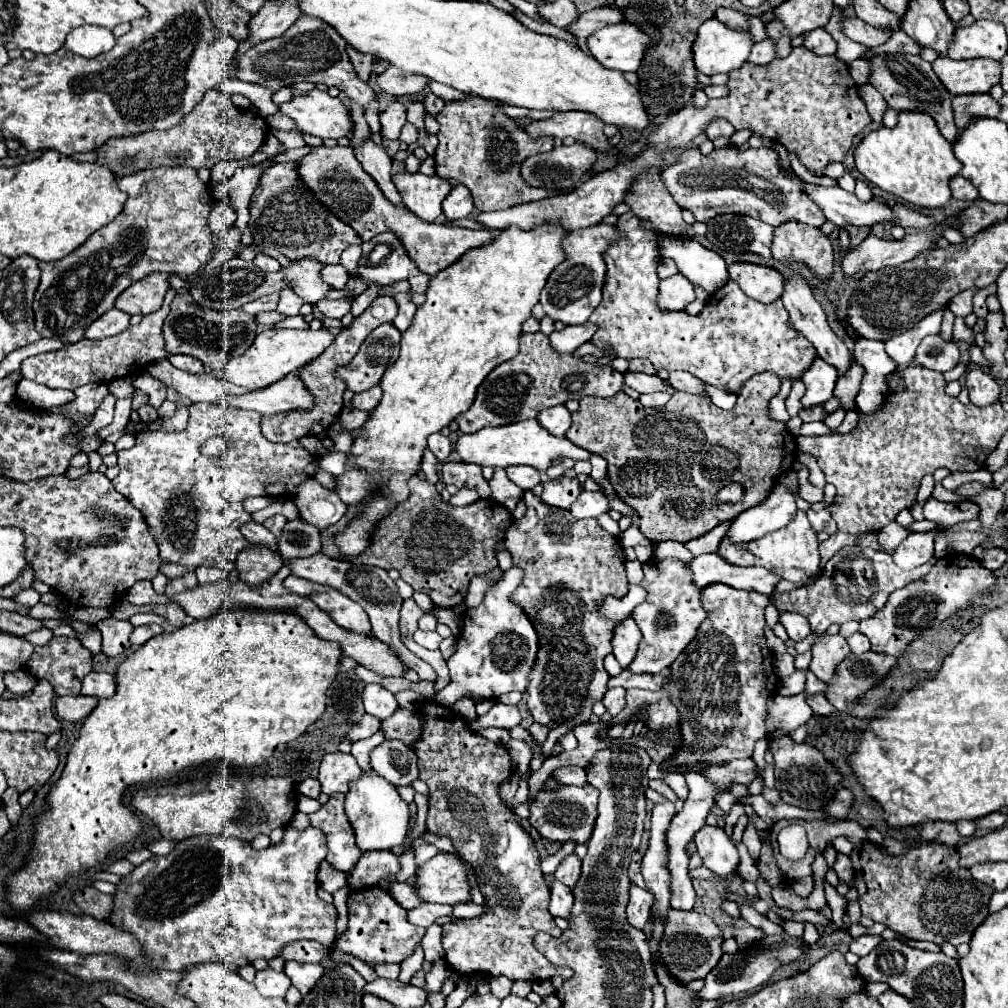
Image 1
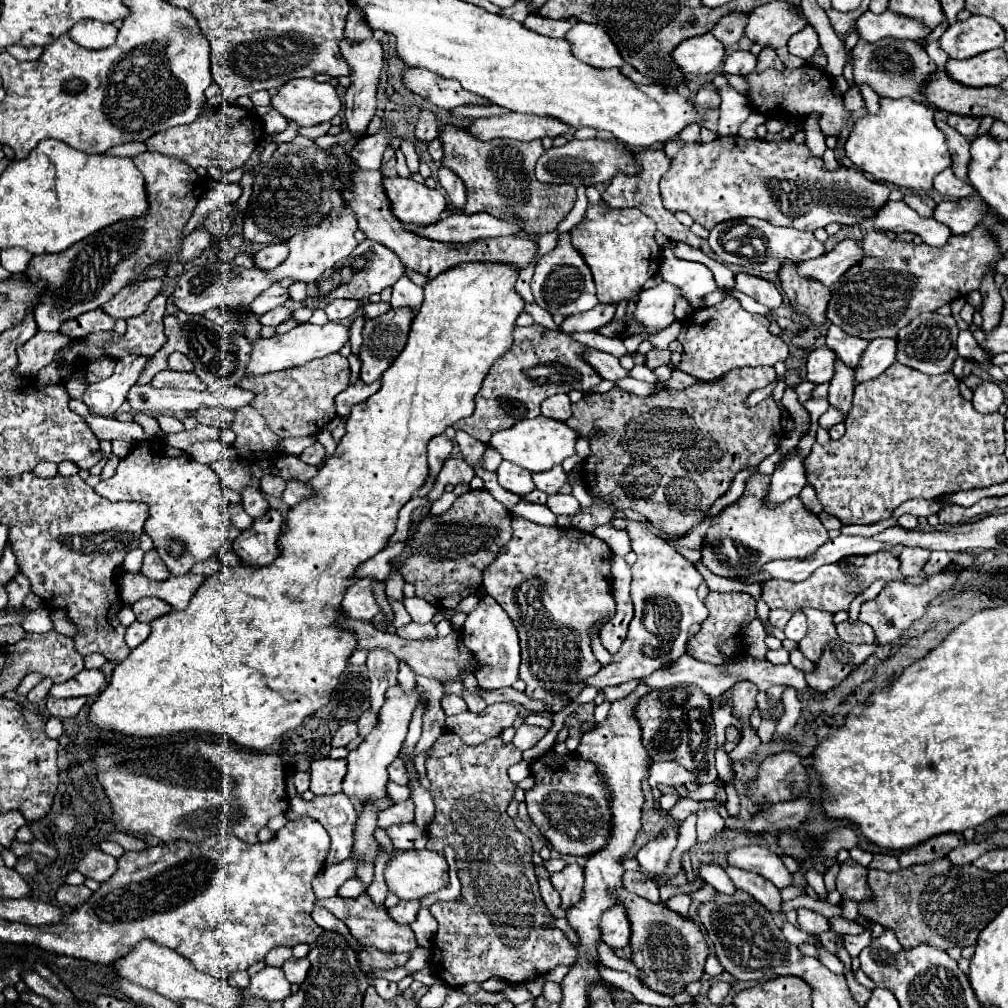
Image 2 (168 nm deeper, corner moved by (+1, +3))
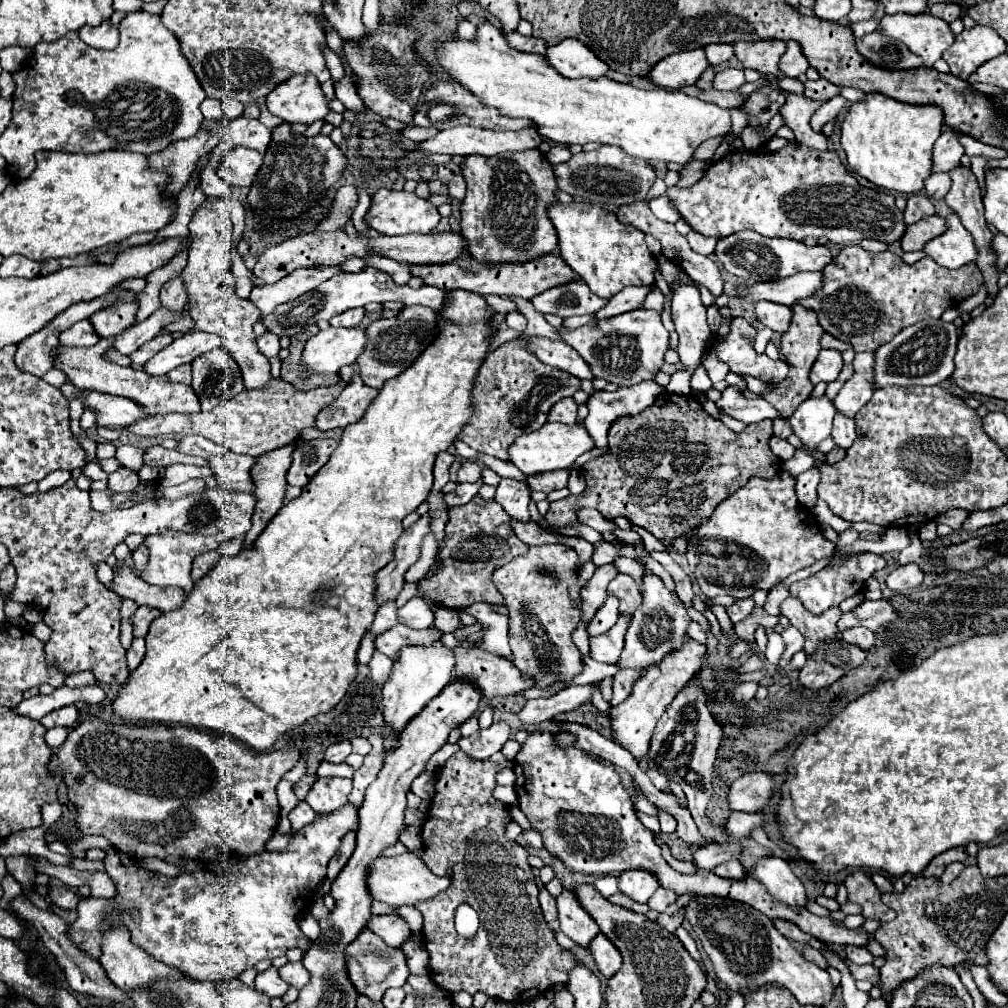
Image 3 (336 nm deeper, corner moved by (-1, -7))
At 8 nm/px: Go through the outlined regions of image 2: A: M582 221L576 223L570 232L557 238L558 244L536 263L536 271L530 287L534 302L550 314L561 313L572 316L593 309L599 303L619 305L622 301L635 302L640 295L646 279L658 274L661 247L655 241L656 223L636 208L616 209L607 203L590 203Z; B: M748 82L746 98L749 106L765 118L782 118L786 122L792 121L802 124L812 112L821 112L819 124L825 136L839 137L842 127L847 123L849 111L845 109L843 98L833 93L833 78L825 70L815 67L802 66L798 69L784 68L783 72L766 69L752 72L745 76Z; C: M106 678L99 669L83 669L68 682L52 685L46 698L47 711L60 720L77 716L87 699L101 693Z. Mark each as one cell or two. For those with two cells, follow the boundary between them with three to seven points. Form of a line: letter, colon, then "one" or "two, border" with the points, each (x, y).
A: two, border (569, 232), (571, 244), (582, 256), (591, 273), (596, 297), (599, 301)
B: one
C: two, border (48, 696), (65, 698), (82, 695), (87, 698)

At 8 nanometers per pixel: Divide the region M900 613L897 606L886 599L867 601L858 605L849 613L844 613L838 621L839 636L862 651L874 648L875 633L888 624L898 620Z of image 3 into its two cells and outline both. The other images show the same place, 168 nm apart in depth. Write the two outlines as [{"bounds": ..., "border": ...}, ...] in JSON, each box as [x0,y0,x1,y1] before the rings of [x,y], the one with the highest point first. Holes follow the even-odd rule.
[{"bounds":[838,599,900,633],"border":[[[886,599],[865,600],[853,611],[842,614],[838,621],[838,628],[839,632],[842,632],[851,627],[861,626],[876,633],[881,628],[887,627],[888,624],[893,624],[898,617],[900,613],[893,602]]]},{"bounds":[839,627,876,651],"border":[[[851,627],[845,631],[839,632],[841,639],[845,643],[850,643],[855,647],[859,647],[862,651],[869,651],[870,648],[874,648],[874,642],[876,640],[875,633],[867,629],[867,627]]]}]

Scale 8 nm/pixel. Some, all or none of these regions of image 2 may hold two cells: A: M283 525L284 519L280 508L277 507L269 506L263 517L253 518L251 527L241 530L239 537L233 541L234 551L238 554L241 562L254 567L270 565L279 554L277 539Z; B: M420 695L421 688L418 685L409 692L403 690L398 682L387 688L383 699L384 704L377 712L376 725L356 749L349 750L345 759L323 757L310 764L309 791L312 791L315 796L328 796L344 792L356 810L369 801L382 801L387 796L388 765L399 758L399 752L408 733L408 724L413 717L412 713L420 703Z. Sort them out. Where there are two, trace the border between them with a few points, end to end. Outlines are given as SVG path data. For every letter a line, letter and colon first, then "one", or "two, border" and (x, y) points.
A: one
B: two, border (346, 758), (346, 771), (341, 783), (343, 791)

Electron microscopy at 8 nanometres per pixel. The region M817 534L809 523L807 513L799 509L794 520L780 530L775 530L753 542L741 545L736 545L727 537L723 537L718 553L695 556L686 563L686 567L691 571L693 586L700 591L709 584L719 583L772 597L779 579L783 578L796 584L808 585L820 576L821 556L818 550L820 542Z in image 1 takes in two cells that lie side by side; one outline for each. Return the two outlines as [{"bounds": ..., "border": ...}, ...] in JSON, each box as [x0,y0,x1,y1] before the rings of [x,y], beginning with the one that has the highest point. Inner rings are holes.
[{"bounds":[718,510,821,584],"border":[[[798,510],[794,520],[780,530],[775,530],[766,534],[753,542],[736,545],[729,541],[727,537],[721,540],[718,553],[734,566],[752,567],[761,566],[772,572],[777,579],[789,580],[796,584],[812,584],[819,577],[819,563],[821,562],[818,550],[820,542],[817,538],[817,531],[811,527],[807,513]]]},{"bounds":[686,552,779,597],"border":[[[715,552],[693,557],[686,563],[686,567],[691,571],[693,586],[700,591],[709,584],[719,583],[772,597],[779,580],[761,566],[734,566]]]}]

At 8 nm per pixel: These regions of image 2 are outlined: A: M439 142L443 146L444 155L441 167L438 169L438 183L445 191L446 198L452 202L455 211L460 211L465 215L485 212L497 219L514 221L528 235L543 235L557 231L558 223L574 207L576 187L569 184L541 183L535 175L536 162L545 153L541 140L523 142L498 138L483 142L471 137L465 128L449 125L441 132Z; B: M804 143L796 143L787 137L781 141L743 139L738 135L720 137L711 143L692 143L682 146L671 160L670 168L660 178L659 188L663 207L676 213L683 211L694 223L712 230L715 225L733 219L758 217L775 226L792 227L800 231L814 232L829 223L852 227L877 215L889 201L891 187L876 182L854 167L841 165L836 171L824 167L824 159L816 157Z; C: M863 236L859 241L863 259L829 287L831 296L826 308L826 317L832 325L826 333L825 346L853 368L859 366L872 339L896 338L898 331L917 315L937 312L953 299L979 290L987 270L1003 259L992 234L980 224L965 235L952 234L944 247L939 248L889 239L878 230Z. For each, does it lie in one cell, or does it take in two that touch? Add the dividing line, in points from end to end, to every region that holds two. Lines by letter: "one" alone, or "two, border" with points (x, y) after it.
A: two, border (441, 166), (449, 168), (463, 182), (466, 200), (461, 210)
B: one
C: two, border (832, 324), (836, 324), (845, 332), (860, 336), (868, 342)

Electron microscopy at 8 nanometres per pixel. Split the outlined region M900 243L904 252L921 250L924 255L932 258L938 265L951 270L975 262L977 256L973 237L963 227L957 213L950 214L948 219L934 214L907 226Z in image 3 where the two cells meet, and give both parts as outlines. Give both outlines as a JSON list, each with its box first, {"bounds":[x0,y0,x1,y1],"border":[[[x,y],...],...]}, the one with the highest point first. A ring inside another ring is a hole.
[{"bounds":[921,213,977,270],"border":[[[957,213],[949,215],[947,231],[926,242],[921,251],[941,267],[951,270],[975,262],[977,256],[973,237],[963,227]]]},{"bounds":[900,215,948,251],"border":[[[940,215],[925,217],[921,221],[907,226],[903,237],[900,240],[901,249],[906,251],[920,251],[926,242],[938,235],[942,235],[948,229],[948,219]]]}]

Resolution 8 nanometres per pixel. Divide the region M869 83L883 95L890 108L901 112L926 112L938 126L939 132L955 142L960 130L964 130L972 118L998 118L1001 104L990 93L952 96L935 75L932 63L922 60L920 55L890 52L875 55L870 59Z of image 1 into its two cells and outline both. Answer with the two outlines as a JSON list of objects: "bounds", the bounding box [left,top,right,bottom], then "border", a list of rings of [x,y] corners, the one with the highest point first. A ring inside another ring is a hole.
[{"bounds":[869,52,959,143],"border":[[[890,52],[871,57],[869,83],[883,95],[889,107],[896,112],[926,112],[949,143],[957,139],[959,129],[954,122],[952,94],[949,94],[945,85],[935,75],[932,63],[922,60],[920,55]]]},{"bounds":[951,93,1001,130],"border":[[[990,93],[963,94],[951,98],[954,122],[964,130],[972,118],[998,118],[1001,104]]]}]

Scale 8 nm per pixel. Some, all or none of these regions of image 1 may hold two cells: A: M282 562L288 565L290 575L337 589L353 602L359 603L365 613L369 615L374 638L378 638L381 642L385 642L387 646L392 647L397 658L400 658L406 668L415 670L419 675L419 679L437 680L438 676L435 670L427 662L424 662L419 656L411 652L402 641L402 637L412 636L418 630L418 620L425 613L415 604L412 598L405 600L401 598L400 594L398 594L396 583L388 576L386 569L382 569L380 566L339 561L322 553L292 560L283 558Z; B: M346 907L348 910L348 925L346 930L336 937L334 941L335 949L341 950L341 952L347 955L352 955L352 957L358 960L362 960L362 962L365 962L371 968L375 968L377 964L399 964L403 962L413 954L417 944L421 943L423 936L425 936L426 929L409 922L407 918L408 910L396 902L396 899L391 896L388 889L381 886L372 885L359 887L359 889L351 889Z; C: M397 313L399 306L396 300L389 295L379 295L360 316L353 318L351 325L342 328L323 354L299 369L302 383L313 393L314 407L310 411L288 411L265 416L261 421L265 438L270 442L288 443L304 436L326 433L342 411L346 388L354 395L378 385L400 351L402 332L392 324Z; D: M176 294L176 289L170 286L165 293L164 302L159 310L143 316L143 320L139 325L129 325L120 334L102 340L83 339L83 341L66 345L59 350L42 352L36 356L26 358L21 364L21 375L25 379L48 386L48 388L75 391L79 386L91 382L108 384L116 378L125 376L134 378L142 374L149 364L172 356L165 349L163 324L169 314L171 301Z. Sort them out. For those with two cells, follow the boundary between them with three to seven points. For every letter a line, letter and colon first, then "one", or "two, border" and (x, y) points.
A: two, border (403, 600), (397, 623), (401, 637)
B: one
C: two, border (391, 324), (381, 323), (375, 327), (354, 356), (335, 370), (335, 376), (346, 387)
D: one

